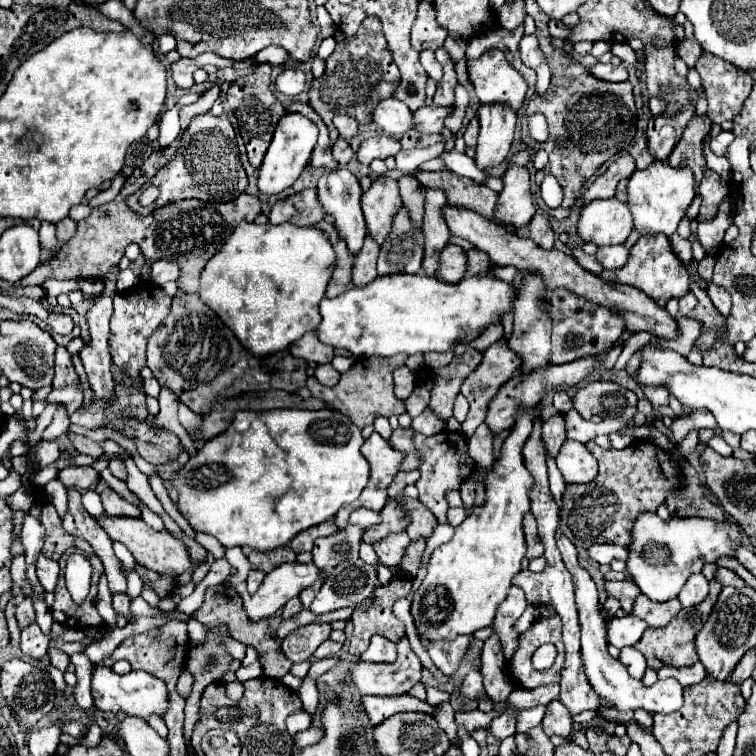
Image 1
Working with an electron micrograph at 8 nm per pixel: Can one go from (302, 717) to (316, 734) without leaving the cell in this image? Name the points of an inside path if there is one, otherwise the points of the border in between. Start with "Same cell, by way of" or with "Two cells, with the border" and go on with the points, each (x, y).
Two cells, with the border (293, 738), (299, 732), (304, 732), (312, 726)

